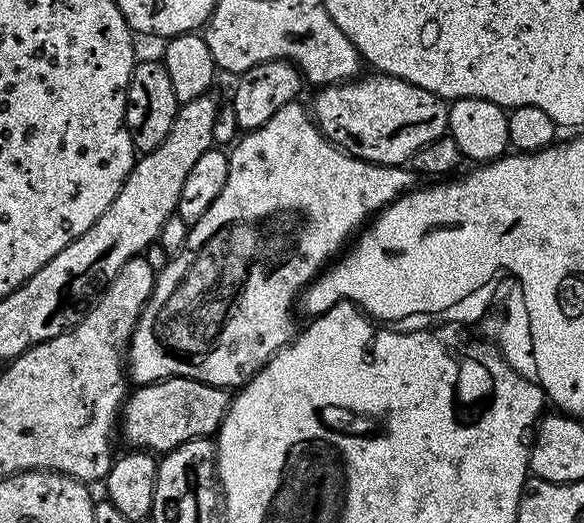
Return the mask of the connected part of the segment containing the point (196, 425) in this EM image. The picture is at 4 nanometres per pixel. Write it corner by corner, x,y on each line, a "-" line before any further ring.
167,377
163,381
139,386
127,396
120,415
120,433
131,448
167,453
180,443
213,436
222,425
231,400
229,390
187,377

